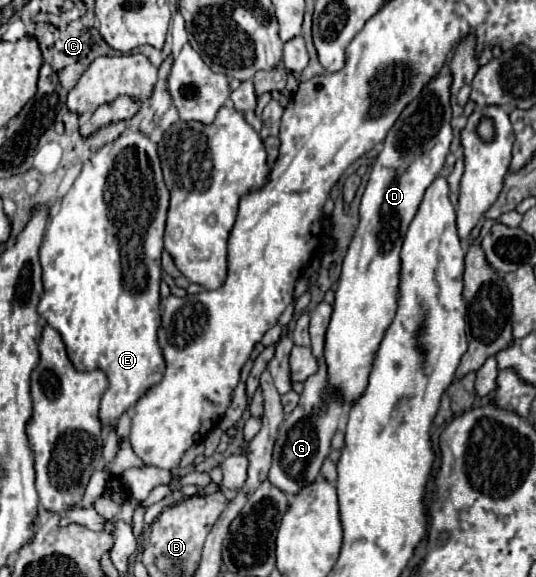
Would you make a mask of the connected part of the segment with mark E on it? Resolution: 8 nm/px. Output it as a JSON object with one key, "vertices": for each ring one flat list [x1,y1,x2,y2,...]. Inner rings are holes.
{"vertices":[[155,128,150,136,127,130,87,160,79,178,65,194,61,210,51,218,39,250,43,270,39,314,61,334,67,356,77,370,101,368,107,374,109,388,101,398,99,410,103,426,113,426,125,410,135,406,147,388,163,378,165,370,165,360,157,344,157,328,161,324,159,282,169,190,163,182,157,153,159,142,151,140,153,134,159,136]]}

